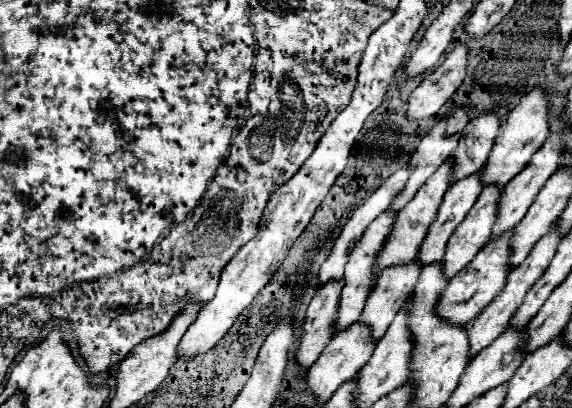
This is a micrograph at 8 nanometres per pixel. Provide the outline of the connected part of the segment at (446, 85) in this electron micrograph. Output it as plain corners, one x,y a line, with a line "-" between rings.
464,45
454,47
440,67
426,75
420,85
408,97
408,119
424,119
438,113
438,109
452,97
466,77
468,49

